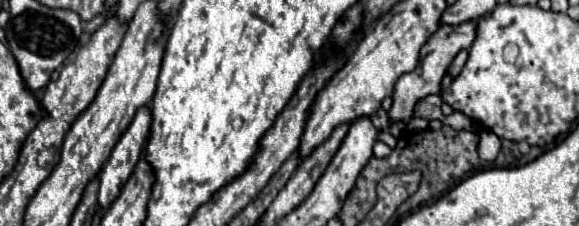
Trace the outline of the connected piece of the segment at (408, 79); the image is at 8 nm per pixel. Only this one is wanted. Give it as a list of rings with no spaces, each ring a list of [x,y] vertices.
[[[465,22],[465,24],[459,24],[457,28],[451,28],[447,24],[439,26],[437,32],[423,44],[417,68],[413,72],[403,74],[397,80],[397,86],[395,86],[395,92],[393,92],[393,106],[389,110],[389,118],[391,120],[409,120],[409,118],[413,118],[413,108],[421,98],[425,98],[429,94],[439,94],[441,78],[445,76],[451,60],[457,56],[459,50],[469,48],[473,38],[475,38],[475,22]]]

